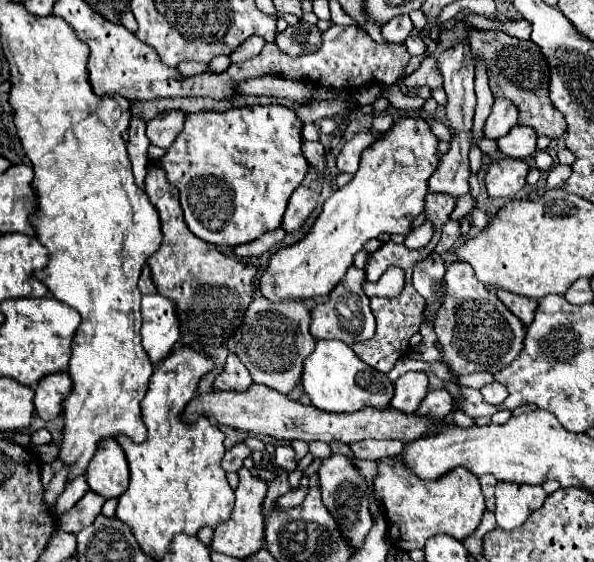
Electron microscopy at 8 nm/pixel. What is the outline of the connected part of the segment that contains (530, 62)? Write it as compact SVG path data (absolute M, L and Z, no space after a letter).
M472 30L468 36L472 54L484 56L490 74L490 90L494 96L506 96L512 100L520 112L520 124L532 126L540 136L560 138L566 134L568 124L564 114L554 108L550 102L550 66L542 56L540 48L530 40L518 40L504 32L494 30Z

